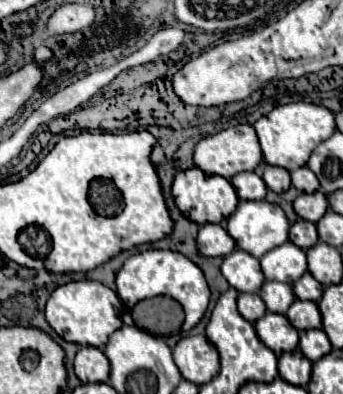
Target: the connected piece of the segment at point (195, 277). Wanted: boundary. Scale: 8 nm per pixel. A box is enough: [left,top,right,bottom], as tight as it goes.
[117,250,209,330]

